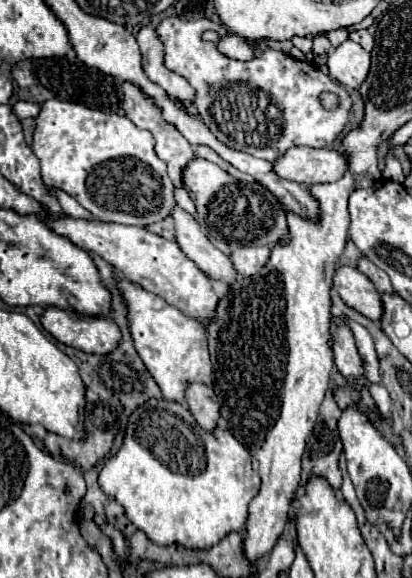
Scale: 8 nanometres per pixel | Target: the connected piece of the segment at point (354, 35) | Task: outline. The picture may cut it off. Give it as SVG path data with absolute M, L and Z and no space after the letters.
M366 29L352 31L352 33L350 33L350 39L352 39L352 41L356 41L356 43L360 43L366 51L370 51L370 49L374 47L374 37L372 37Z

